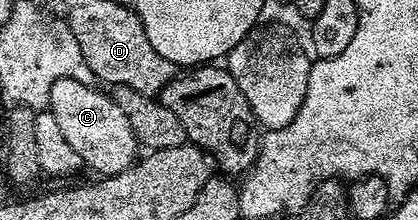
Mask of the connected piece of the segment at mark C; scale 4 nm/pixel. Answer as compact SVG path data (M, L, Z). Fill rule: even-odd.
M59 79L50 89L48 110L56 120L60 132L64 134L64 138L72 146L73 151L77 151L77 155L81 156L83 165L86 168L91 167L100 176L111 176L119 174L127 169L128 166L134 164L139 144L133 135L132 127L129 126L129 119L121 111L121 107L117 107L115 101L105 91L103 93L94 89L91 85L85 85L79 80Z

